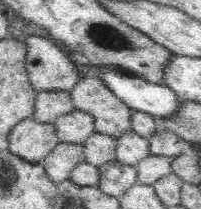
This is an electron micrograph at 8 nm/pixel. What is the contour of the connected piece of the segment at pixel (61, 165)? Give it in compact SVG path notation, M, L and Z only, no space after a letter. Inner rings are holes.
M59 143L42 160L47 176L56 183L70 178L71 171L84 161L84 145Z

